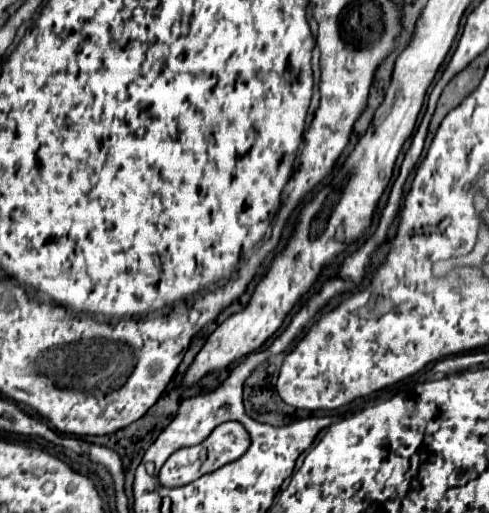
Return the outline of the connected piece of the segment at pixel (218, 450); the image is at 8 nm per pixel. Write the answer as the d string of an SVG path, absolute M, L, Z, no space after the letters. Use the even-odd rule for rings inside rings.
M226 421L222 425L218 425L210 437L206 441L202 441L200 445L196 447L190 447L190 449L180 449L176 453L172 453L172 457L162 465L160 469L160 485L162 487L182 487L182 485L188 485L192 481L196 481L198 477L210 473L210 471L216 471L218 467L230 463L230 461L236 461L238 457L242 457L250 447L250 435L248 431L244 429L242 423L238 421Z

